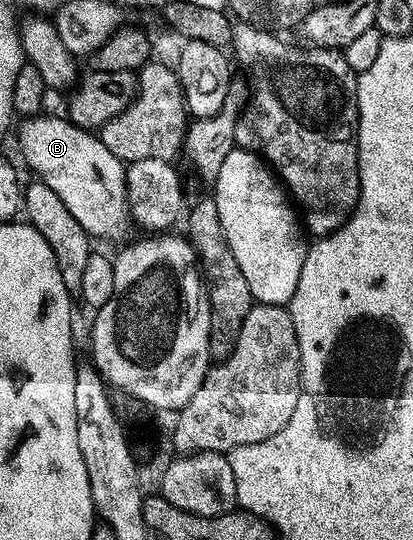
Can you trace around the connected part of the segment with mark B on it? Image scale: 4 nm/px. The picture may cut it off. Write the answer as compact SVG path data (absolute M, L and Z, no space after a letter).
M37 114L23 121L20 128L20 148L24 151L24 160L36 171L35 175L44 181L58 198L74 214L74 218L88 233L89 237L101 236L104 240L120 240L128 232L130 225L130 209L128 206L128 183L124 181L126 171L125 161L107 148L100 140L99 135L93 134L89 129L80 128L67 118L59 120L56 116Z

